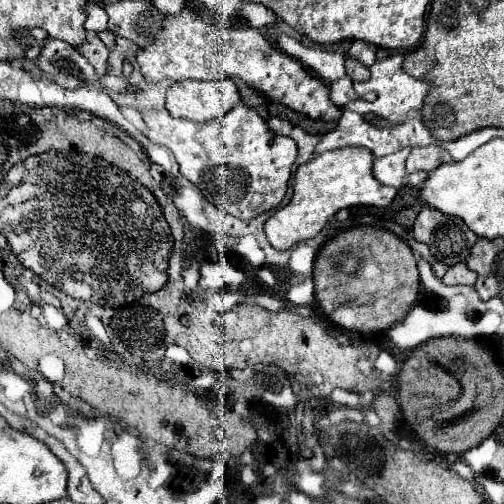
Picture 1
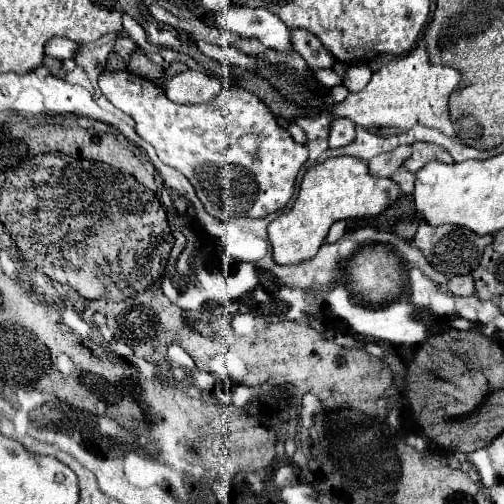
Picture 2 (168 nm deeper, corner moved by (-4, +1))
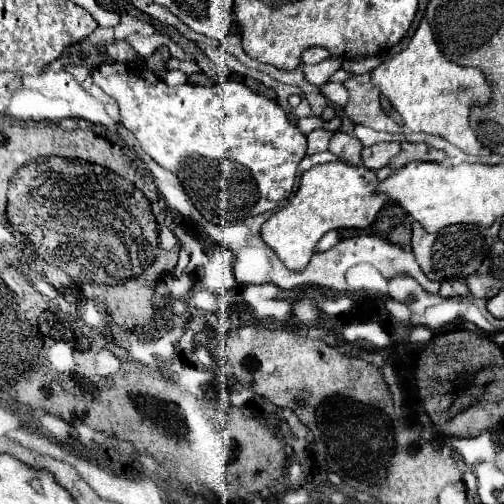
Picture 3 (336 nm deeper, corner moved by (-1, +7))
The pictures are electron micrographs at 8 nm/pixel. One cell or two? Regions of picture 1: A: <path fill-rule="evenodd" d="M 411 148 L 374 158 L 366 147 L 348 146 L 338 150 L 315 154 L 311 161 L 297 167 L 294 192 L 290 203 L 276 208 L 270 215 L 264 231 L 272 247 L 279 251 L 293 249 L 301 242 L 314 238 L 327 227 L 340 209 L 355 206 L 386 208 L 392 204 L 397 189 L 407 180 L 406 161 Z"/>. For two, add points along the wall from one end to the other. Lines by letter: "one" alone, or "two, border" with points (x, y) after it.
A: two, border (374, 158), (372, 165), (373, 176), (396, 190)

